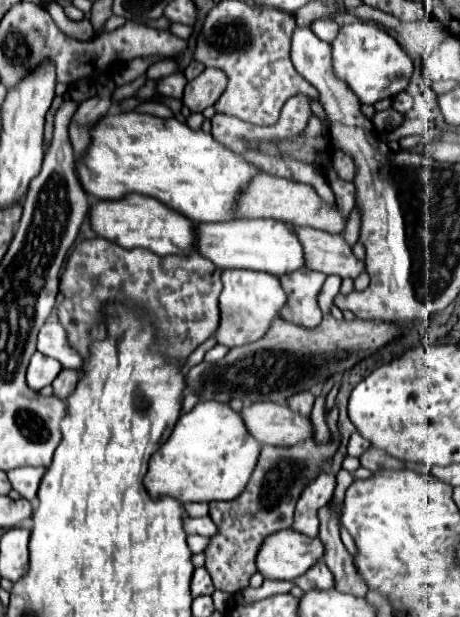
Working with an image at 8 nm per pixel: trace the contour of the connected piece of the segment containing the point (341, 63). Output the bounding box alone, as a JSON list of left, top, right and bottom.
[333,22,413,104]

